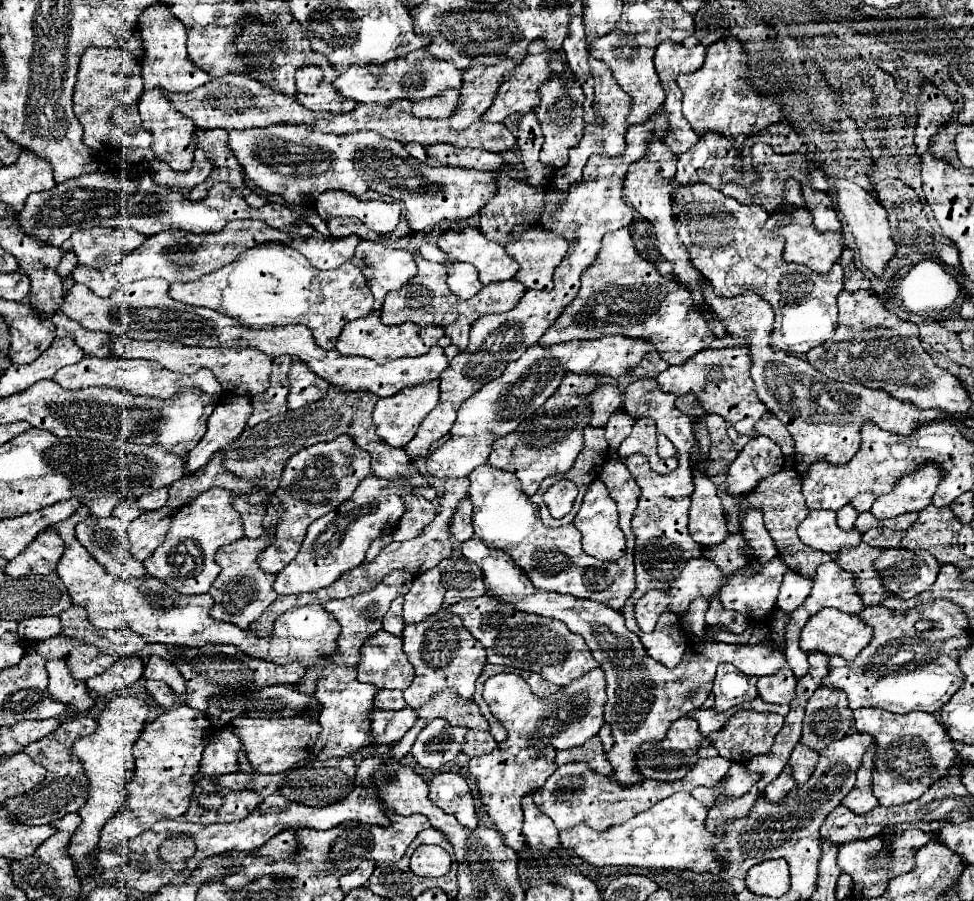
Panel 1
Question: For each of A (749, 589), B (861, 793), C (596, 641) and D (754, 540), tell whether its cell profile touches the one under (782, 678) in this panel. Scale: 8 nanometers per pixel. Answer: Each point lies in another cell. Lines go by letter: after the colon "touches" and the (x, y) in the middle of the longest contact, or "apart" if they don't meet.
A: apart
B: apart
C: touches (773, 672)
D: apart

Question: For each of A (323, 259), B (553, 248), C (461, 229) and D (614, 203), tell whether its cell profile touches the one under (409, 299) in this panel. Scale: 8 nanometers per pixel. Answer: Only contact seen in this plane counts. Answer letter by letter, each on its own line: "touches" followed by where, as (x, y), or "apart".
A: apart
B: touches (520, 282)
C: touches (498, 282)
D: touches (487, 314)

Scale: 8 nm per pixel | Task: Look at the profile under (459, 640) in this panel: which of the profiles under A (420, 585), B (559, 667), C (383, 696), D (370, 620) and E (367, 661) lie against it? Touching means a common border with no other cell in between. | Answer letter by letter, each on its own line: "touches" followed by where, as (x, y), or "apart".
A: touches (425, 618)
B: touches (469, 632)
C: touches (404, 699)
D: apart
E: touches (410, 662)

